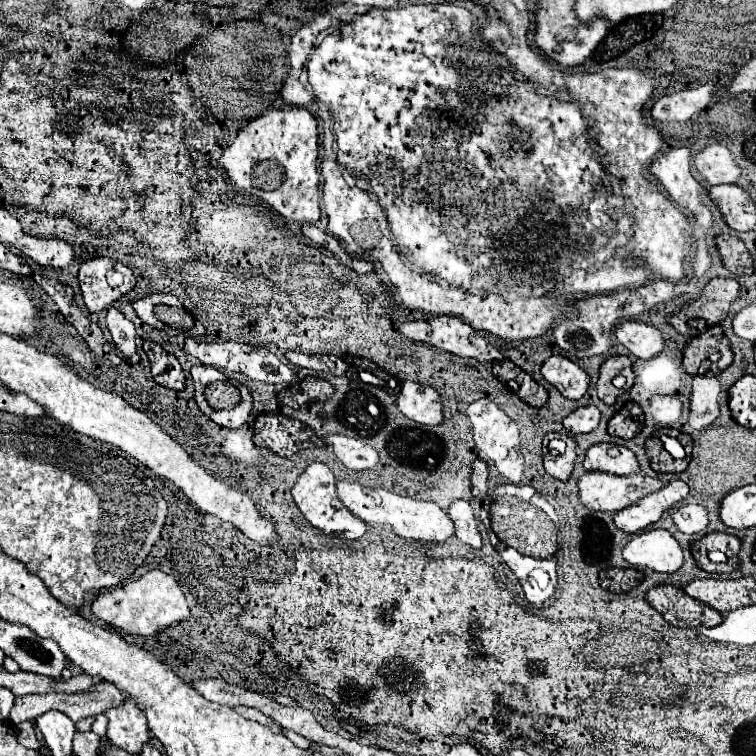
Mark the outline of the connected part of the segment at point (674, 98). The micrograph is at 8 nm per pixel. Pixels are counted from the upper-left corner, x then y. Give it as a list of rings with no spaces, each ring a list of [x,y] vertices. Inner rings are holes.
[[[720,81],[704,83],[696,89],[684,89],[676,91],[672,95],[660,97],[652,107],[652,117],[660,123],[672,123],[672,121],[688,121],[698,111],[706,109],[712,97],[716,95]]]

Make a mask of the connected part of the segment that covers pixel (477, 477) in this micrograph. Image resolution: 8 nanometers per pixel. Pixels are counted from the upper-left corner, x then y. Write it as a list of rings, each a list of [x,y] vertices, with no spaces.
[[[476,461],[472,463],[472,493],[476,497],[486,497],[488,491],[488,463]]]

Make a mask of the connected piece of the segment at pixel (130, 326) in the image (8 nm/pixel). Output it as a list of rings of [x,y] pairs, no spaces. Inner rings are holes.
[[[110,307],[108,317],[106,317],[106,325],[110,329],[112,341],[124,353],[126,361],[138,363],[140,355],[136,351],[136,327],[134,327],[134,323],[130,319],[126,319],[118,309]]]

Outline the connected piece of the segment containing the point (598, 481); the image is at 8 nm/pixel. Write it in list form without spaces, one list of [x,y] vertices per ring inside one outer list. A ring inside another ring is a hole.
[[[590,471],[578,481],[580,501],[594,511],[620,511],[622,507],[630,507],[636,499],[656,493],[662,487],[664,483],[660,479],[640,473],[618,477],[612,473]]]

